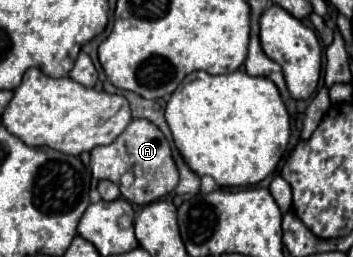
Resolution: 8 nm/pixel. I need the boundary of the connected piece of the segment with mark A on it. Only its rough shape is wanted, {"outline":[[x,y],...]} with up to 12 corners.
{"outline":[[132,120],[112,144],[90,152],[94,179],[120,178],[128,202],[168,196],[178,170],[168,140],[148,120]]}

